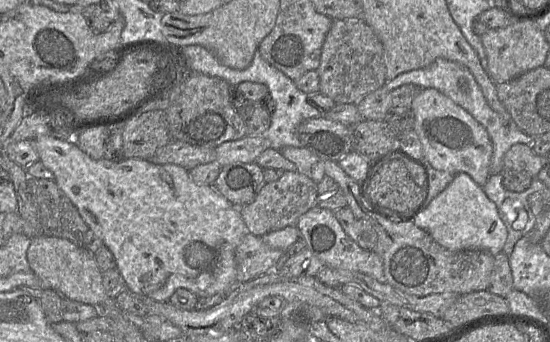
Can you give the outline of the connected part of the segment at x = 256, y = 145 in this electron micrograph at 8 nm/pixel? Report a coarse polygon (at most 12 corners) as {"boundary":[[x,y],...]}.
{"boundary":[[247,135],[216,147],[221,167],[255,162],[267,147],[263,136]]}

